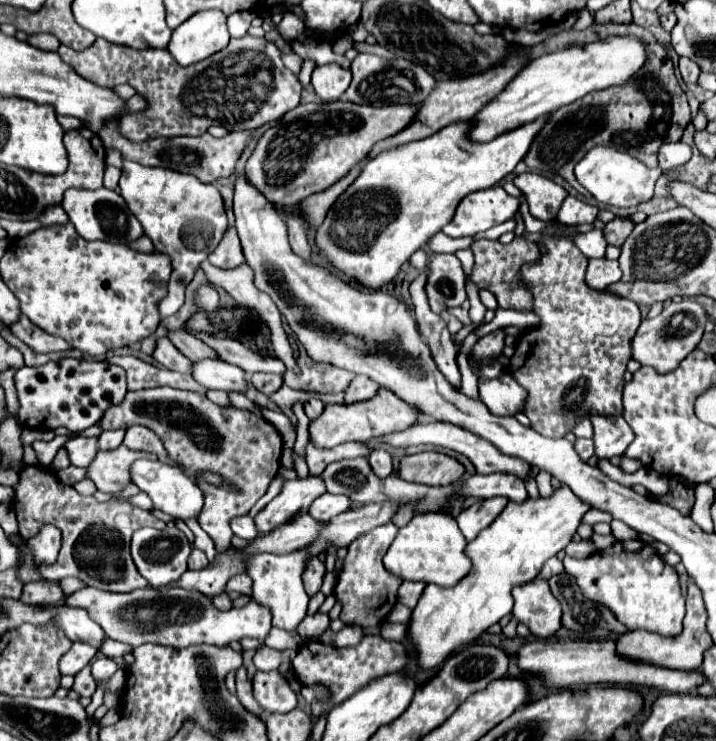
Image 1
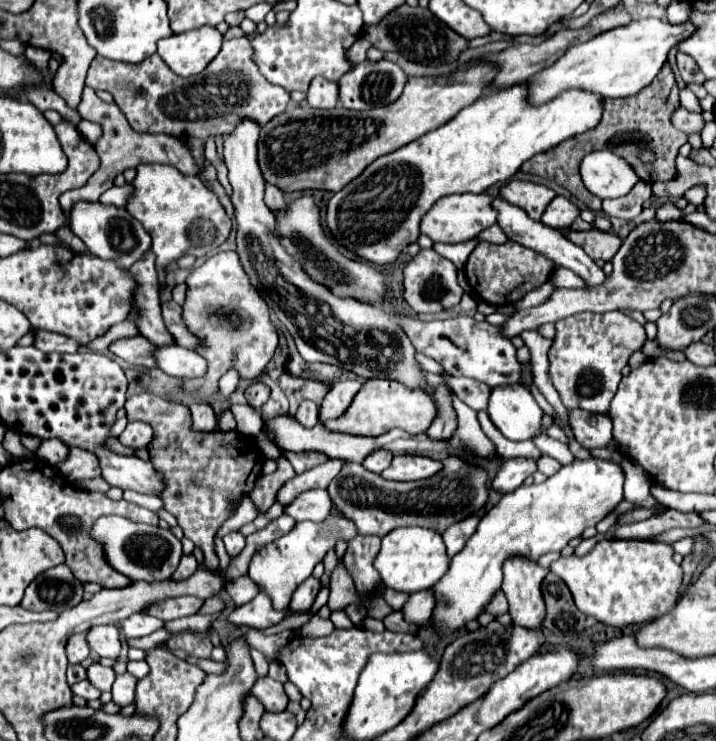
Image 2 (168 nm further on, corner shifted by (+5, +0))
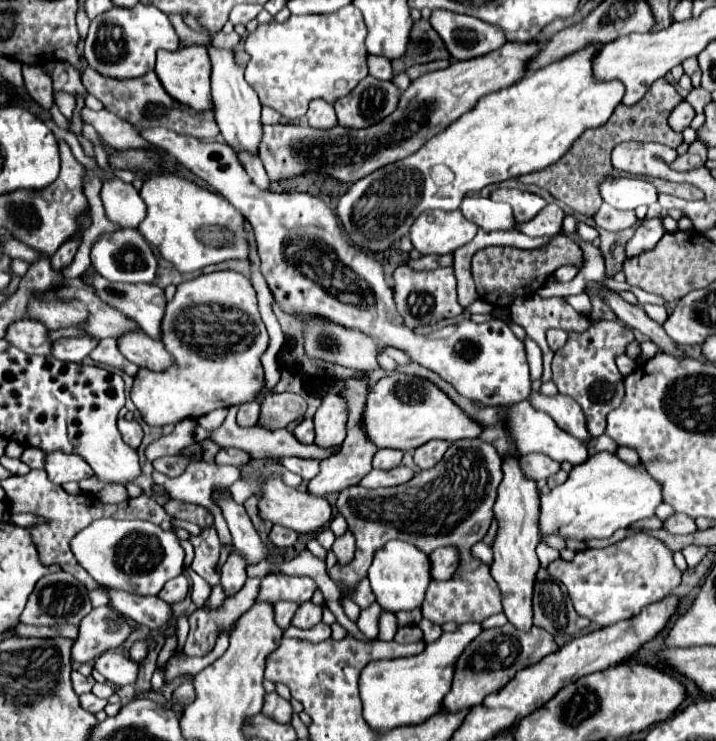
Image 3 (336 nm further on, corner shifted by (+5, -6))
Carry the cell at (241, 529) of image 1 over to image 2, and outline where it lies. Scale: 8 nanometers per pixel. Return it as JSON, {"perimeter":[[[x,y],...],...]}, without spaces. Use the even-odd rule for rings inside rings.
{"perimeter":[[[230,532],[230,534],[226,534],[224,536],[224,544],[226,544],[226,552],[230,554],[230,556],[236,556],[242,548],[244,548],[244,544],[246,544],[246,536],[242,534],[242,532]]]}

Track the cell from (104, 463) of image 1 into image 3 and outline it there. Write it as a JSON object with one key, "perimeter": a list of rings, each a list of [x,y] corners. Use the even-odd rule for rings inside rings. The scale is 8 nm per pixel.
{"perimeter":[[[60,450],[44,456],[44,470],[48,480],[54,484],[80,482],[92,476],[92,468],[84,462],[84,458],[76,458],[76,454],[64,454]]]}

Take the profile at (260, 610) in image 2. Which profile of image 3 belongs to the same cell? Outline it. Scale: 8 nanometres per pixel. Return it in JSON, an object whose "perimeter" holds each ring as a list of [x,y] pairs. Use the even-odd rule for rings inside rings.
{"perimeter":[[[276,602],[276,622],[278,622],[278,626],[288,628],[298,606],[300,606],[298,602]]]}

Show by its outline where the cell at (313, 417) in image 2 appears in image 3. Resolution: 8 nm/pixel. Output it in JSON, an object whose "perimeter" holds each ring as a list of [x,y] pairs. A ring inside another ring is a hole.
{"perimeter":[[[310,418],[302,420],[296,428],[294,428],[294,436],[304,442],[304,444],[312,444],[314,442],[314,424]]]}

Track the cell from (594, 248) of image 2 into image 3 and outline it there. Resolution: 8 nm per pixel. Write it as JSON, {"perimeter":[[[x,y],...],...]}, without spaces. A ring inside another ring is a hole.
{"perimeter":[[[556,234],[546,246],[532,250],[522,250],[514,246],[482,248],[472,258],[472,276],[482,300],[496,308],[508,308],[518,294],[534,294],[538,288],[542,288],[548,282],[548,278],[556,272],[556,268],[564,264],[582,266],[582,262],[582,250],[566,234]]]}

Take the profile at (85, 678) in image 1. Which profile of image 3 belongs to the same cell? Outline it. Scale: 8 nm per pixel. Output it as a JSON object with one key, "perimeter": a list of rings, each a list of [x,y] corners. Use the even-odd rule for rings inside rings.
{"perimeter":[[[90,692],[90,694],[82,694],[82,696],[80,696],[80,704],[82,704],[82,708],[84,708],[84,710],[88,710],[88,712],[96,714],[96,712],[104,710],[104,706],[106,706],[108,702],[106,702],[106,700],[96,698],[96,696]]]}

